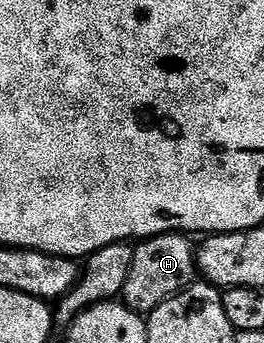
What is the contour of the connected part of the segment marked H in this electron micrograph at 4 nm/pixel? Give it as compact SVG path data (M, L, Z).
M170 231L164 235L154 235L134 244L133 265L129 278L125 281L121 301L130 311L148 316L151 312L173 296L181 294L197 279L197 247L190 243L186 234Z

